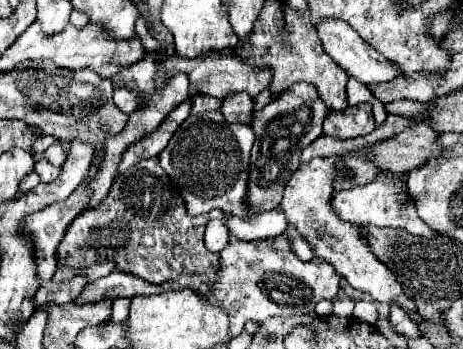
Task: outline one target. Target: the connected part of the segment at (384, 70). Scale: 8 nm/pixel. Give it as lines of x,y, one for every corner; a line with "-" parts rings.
321,22
321,26
317,26
317,34
323,42
323,50
353,78
357,78
363,84
379,84
379,82
389,82
397,76
403,74
403,70
387,60
385,56
381,56
377,50
373,50
365,40
359,38
359,34
351,28
345,26
345,22

